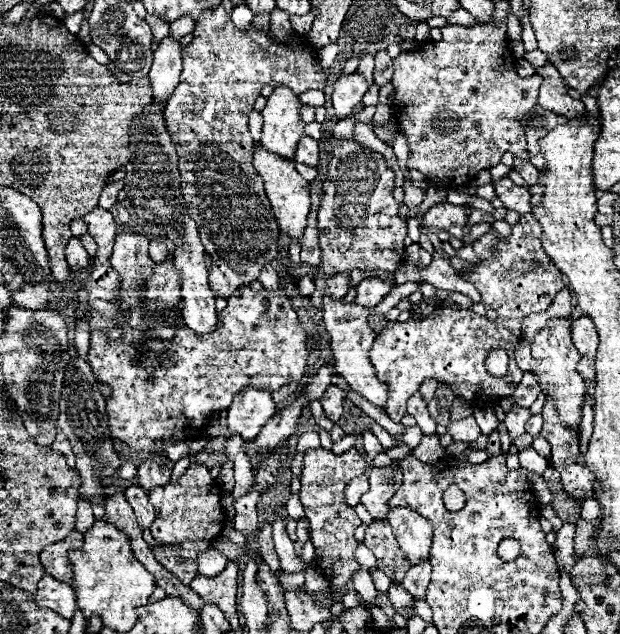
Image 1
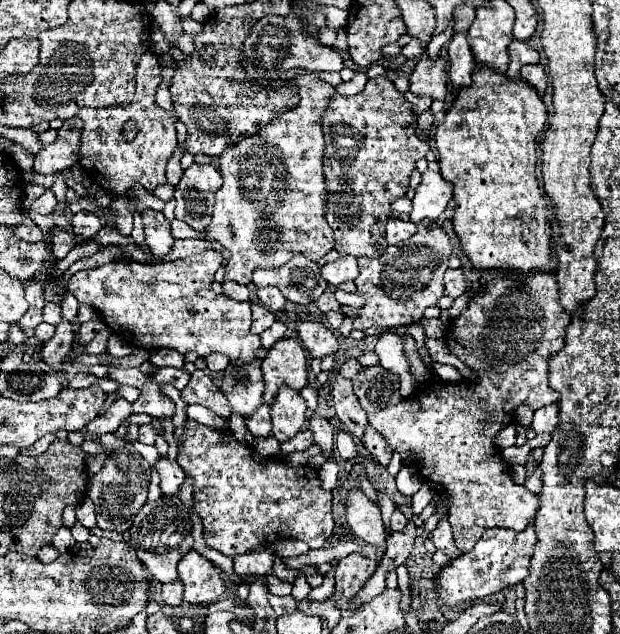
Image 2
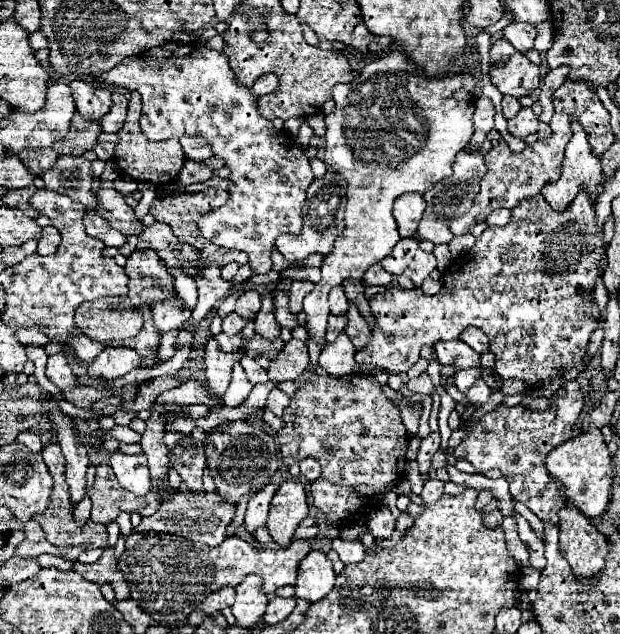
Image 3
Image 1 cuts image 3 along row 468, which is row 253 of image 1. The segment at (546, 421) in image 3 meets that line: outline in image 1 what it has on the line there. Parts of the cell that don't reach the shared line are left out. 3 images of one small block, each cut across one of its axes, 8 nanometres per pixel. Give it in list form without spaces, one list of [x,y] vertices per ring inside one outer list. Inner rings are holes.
[[[522,214],[520,222],[512,226],[512,236],[504,240],[494,240],[494,248],[498,248],[498,256],[490,258],[492,236],[484,234],[476,240],[474,252],[480,258],[486,258],[482,266],[474,266],[472,272],[464,278],[472,282],[482,294],[482,304],[494,308],[498,312],[498,320],[490,321],[486,316],[478,316],[471,310],[454,310],[445,306],[436,306],[434,312],[422,320],[408,322],[388,322],[374,338],[370,350],[370,362],[378,374],[378,378],[388,384],[388,400],[386,414],[400,424],[406,414],[406,402],[412,394],[418,392],[420,384],[426,378],[438,378],[446,382],[452,392],[474,406],[482,406],[488,402],[498,402],[510,394],[514,394],[518,382],[524,372],[518,368],[514,358],[514,346],[526,341],[522,336],[522,320],[532,312],[544,312],[554,302],[556,294],[568,286],[566,276],[554,266],[552,258],[542,250],[542,226],[536,222],[532,214]],[[502,348],[510,358],[508,372],[502,378],[492,376],[484,368],[484,358],[490,350]]]

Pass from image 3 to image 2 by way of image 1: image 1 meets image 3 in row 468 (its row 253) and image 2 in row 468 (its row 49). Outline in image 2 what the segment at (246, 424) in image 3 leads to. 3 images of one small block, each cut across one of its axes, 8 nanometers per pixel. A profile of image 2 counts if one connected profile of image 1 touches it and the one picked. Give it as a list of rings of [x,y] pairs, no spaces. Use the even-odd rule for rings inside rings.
[[[186,420],[182,434],[182,448],[178,464],[186,474],[194,476],[194,510],[204,522],[206,544],[230,558],[256,550],[258,546],[276,540],[302,540],[310,548],[322,548],[330,538],[332,520],[332,494],[320,486],[318,470],[312,466],[286,466],[278,458],[260,456],[252,446],[240,444],[228,430],[212,430],[194,420]]]

